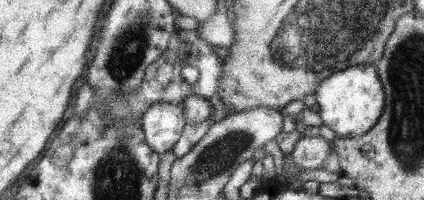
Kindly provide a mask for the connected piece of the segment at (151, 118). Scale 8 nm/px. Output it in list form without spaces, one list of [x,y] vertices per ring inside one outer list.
[[[156,102],[147,107],[140,121],[146,141],[159,154],[173,150],[188,128],[181,106],[168,102]]]

